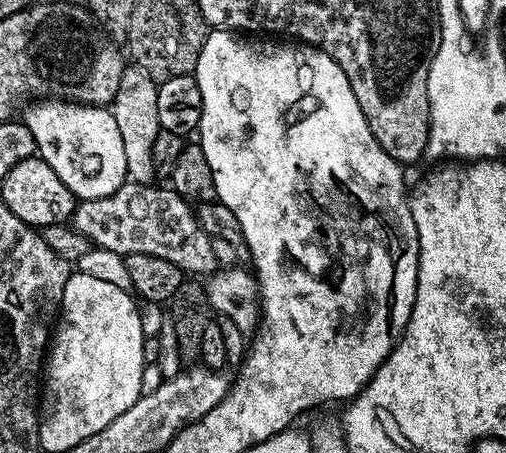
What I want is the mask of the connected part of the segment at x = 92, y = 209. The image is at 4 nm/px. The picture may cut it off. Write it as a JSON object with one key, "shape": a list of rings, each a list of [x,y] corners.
{"shape":[[[127,180],[123,182],[120,188],[116,188],[116,192],[112,192],[108,196],[104,196],[103,198],[88,198],[79,201],[74,207],[74,217],[72,219],[72,225],[74,225],[75,232],[78,234],[83,234],[83,236],[86,237],[88,241],[90,241],[90,244],[104,248],[108,252],[116,252],[117,254],[123,256],[128,254],[160,256],[160,260],[172,260],[172,264],[176,264],[176,268],[180,268],[183,275],[186,276],[202,276],[198,274],[204,274],[203,276],[210,276],[214,274],[214,272],[219,269],[219,264],[216,260],[216,256],[212,252],[212,238],[209,234],[204,232],[204,228],[200,228],[195,207],[191,205],[191,203],[187,202],[186,199],[180,197],[179,194],[177,194],[177,192],[172,188],[165,188],[166,190],[161,190],[161,188],[156,185],[157,184],[144,184]]]}

